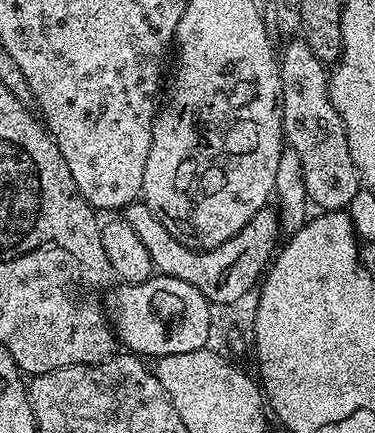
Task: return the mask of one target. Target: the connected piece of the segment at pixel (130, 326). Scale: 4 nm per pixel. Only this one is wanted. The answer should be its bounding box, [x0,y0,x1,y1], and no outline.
[106,274,214,360]

